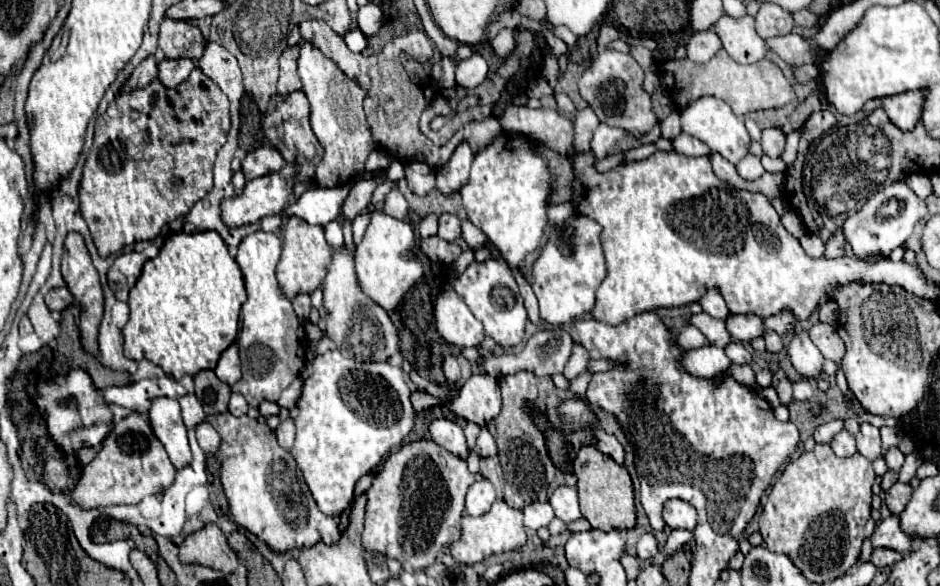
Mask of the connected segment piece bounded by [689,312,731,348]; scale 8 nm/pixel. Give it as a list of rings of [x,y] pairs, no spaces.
[[[703,312],[703,314],[699,314],[699,316],[689,314],[689,322],[707,336],[707,340],[709,340],[711,346],[727,348],[727,346],[731,344],[731,336],[729,336],[729,332],[725,330],[725,320],[715,320],[715,318],[711,318],[709,314]]]

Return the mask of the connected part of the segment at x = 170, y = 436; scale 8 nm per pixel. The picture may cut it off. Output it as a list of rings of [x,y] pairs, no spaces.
[[[155,398],[149,410],[149,426],[165,446],[171,464],[177,470],[189,466],[193,454],[187,440],[187,428],[181,420],[179,402],[173,398]]]

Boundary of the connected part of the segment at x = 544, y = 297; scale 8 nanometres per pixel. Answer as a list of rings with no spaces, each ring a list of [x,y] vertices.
[[[581,214],[567,218],[563,224],[557,224],[551,230],[549,242],[545,244],[541,256],[533,266],[531,280],[533,292],[539,300],[541,318],[551,326],[567,324],[573,318],[579,318],[593,310],[597,302],[595,292],[607,274],[599,234],[601,226],[595,220]]]

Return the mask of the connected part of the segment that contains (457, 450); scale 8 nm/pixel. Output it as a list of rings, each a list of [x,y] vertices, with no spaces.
[[[433,420],[429,426],[429,434],[431,440],[437,442],[441,448],[449,450],[451,454],[457,454],[457,458],[467,460],[469,458],[469,446],[467,446],[467,438],[463,434],[463,428],[451,420]]]

